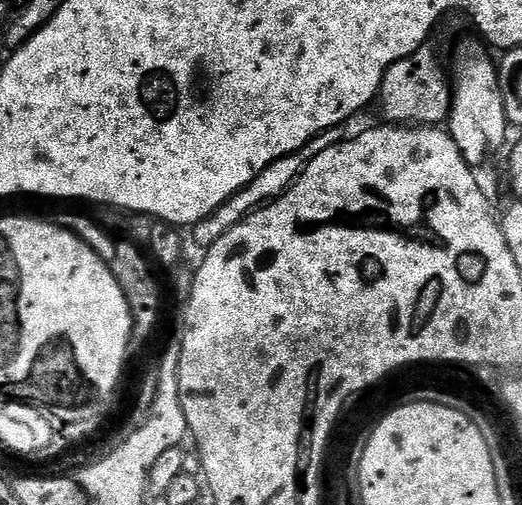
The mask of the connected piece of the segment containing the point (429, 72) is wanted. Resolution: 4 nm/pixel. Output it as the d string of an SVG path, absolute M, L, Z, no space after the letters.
M422 48L402 60L398 60L394 65L389 66L384 79L380 85L378 95L379 105L384 105L384 114L389 123L392 124L440 124L448 117L452 110L452 82L450 74L444 71L444 66L440 63L440 58L429 48Z

